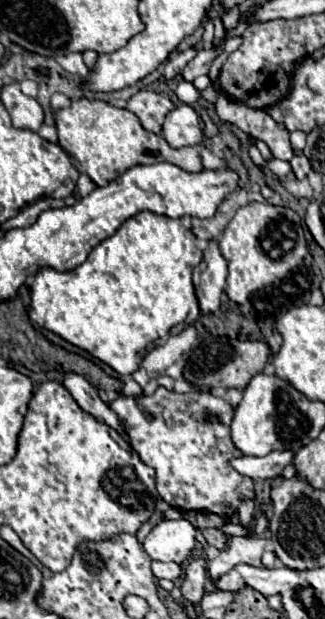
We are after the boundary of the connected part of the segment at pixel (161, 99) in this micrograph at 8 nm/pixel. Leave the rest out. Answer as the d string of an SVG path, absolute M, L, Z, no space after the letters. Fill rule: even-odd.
M140 90L128 100L126 108L140 118L146 130L154 134L162 134L162 120L166 118L166 112L174 110L174 104L166 96L160 96L150 90Z

